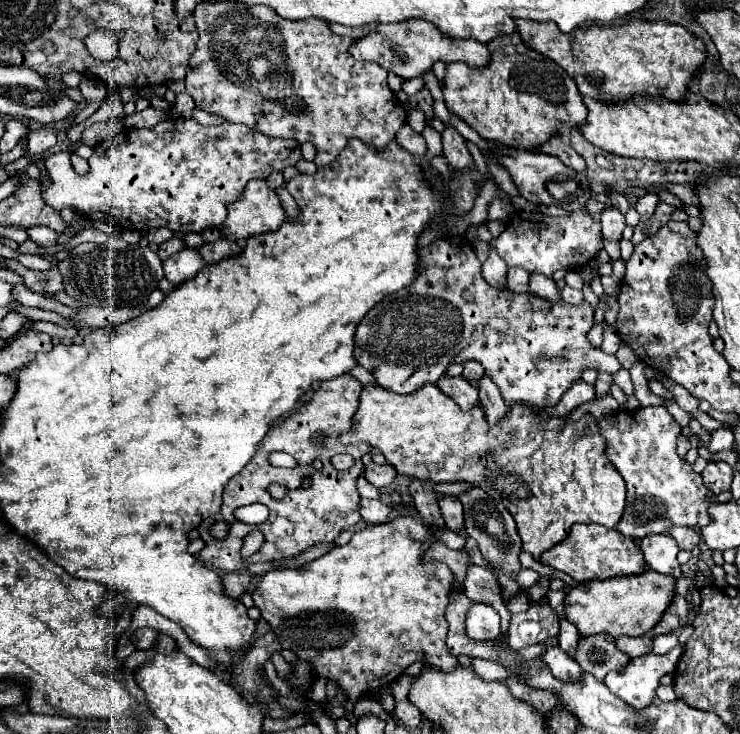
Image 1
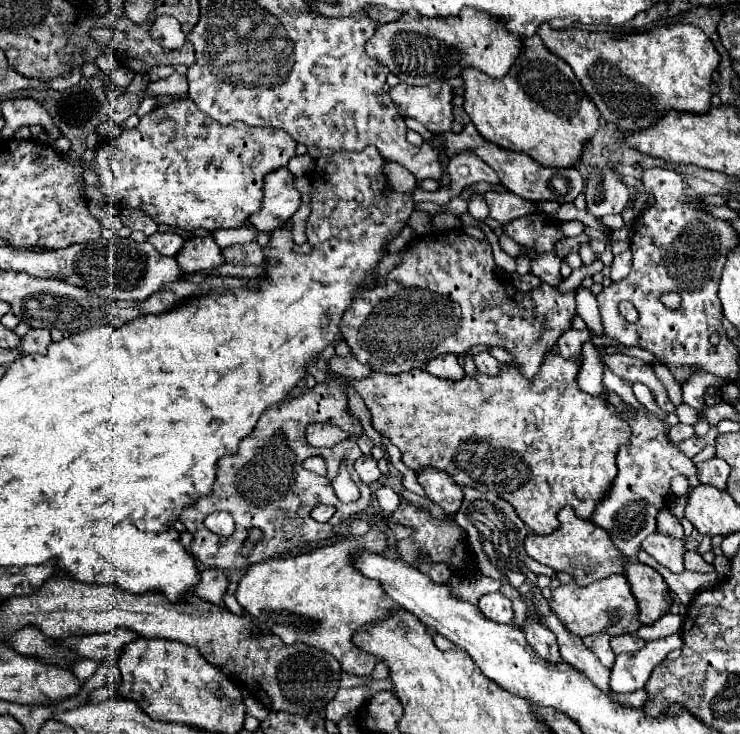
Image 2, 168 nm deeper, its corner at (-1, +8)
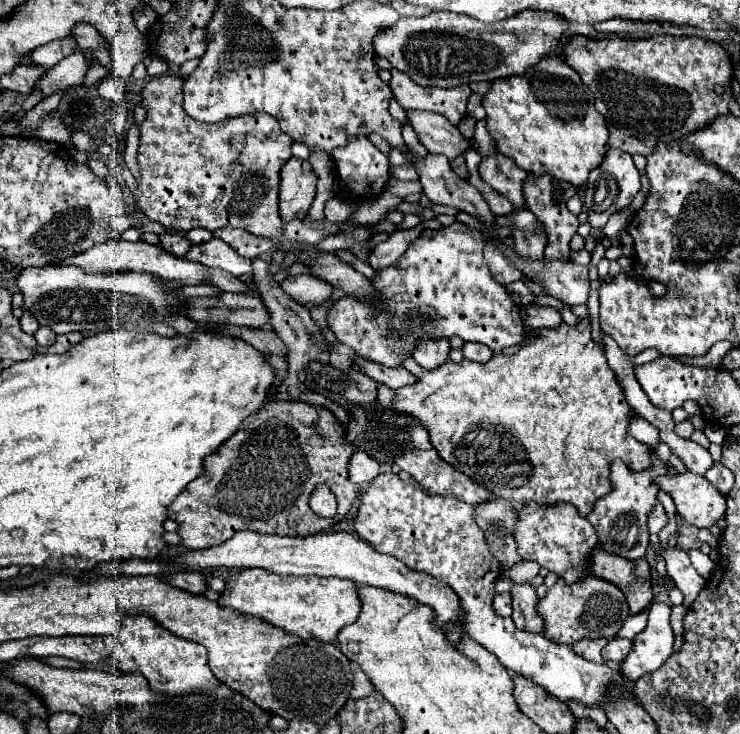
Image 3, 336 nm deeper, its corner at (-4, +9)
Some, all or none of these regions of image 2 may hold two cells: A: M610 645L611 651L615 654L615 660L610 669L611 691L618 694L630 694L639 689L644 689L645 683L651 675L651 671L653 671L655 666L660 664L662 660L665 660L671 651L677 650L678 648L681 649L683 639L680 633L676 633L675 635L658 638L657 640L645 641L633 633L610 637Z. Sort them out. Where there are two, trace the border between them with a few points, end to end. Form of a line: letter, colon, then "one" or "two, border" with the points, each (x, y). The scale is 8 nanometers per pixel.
A: two, border (646, 641), (636, 651), (622, 652), (615, 655)

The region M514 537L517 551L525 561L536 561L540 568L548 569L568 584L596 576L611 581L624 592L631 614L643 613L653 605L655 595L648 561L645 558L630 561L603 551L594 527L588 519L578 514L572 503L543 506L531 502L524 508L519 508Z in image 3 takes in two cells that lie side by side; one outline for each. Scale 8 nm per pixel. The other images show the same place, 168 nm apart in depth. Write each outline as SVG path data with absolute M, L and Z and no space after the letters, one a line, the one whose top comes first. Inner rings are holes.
M531 502L519 508L518 524L514 531L517 551L525 561L536 561L540 568L555 573L566 583L578 583L592 577L592 552L600 549L601 544L594 527L588 519L580 516L572 503L561 502L552 506L543 506Z
M595 549L592 552L593 576L611 581L624 592L631 614L640 614L653 605L650 565L645 558L630 561L619 555Z

